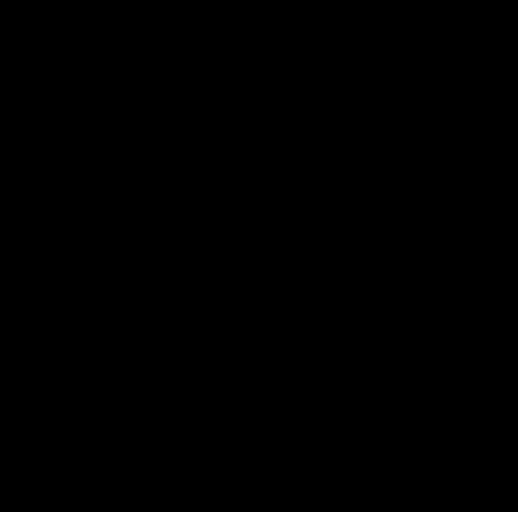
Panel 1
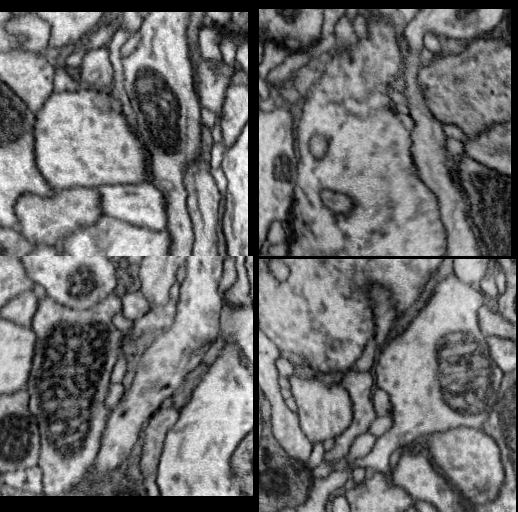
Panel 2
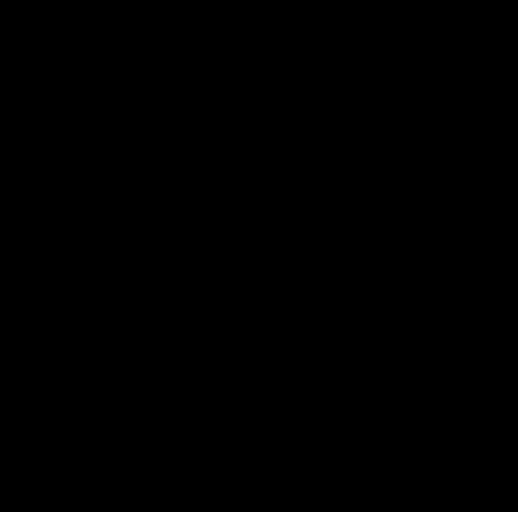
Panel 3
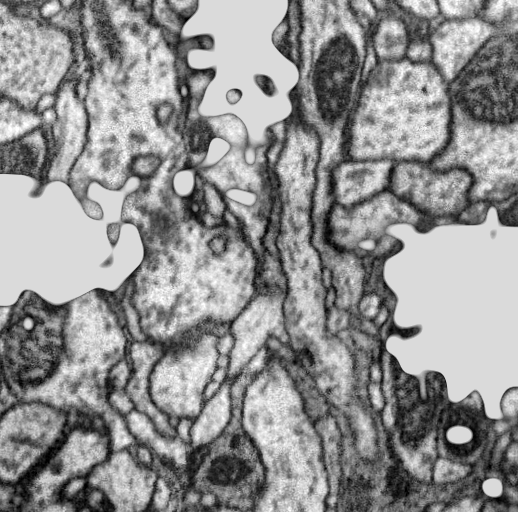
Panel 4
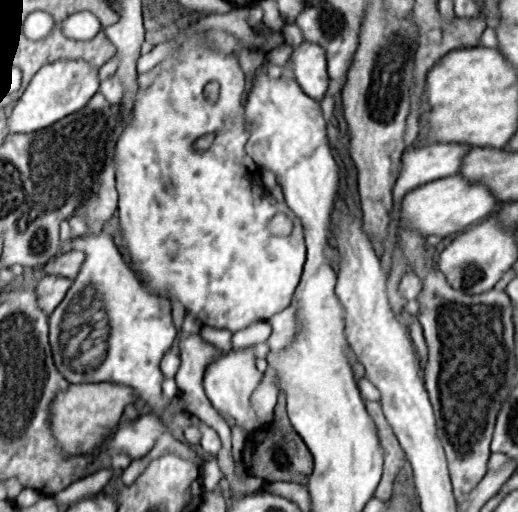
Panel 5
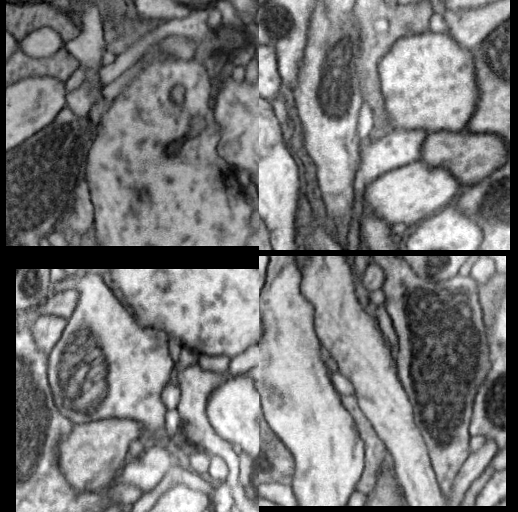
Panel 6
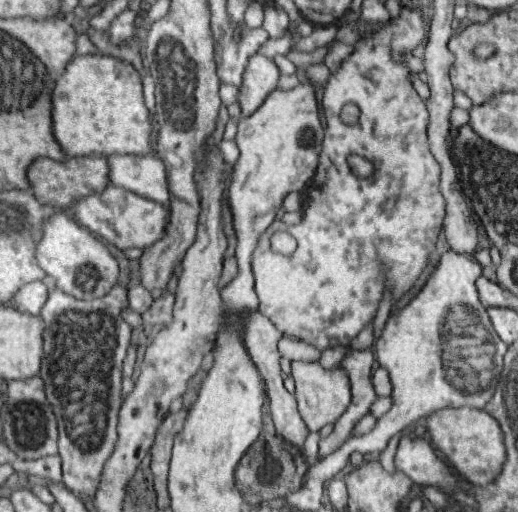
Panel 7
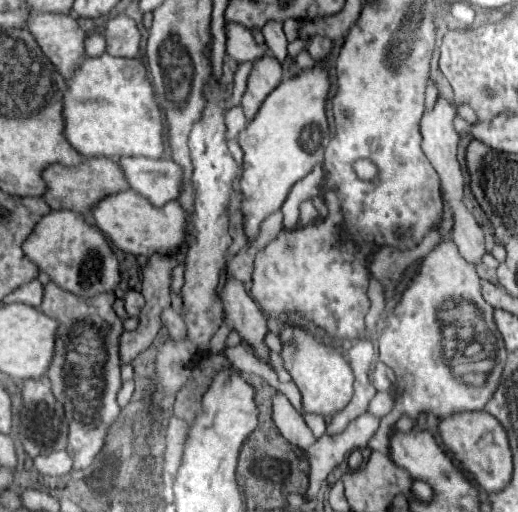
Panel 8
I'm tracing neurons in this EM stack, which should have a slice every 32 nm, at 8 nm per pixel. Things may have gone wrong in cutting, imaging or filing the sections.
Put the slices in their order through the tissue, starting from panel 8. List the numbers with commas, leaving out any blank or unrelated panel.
8, 4, 2, 7, 5, 6

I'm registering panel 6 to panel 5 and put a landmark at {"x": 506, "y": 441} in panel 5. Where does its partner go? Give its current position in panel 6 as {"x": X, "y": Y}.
{"x": 484, "y": 424}

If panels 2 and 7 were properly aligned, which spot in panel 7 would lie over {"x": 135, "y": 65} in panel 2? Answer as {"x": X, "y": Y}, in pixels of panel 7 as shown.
{"x": 159, "y": 31}

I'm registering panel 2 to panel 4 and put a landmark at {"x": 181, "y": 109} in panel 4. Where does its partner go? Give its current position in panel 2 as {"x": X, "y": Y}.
{"x": 301, "y": 141}

